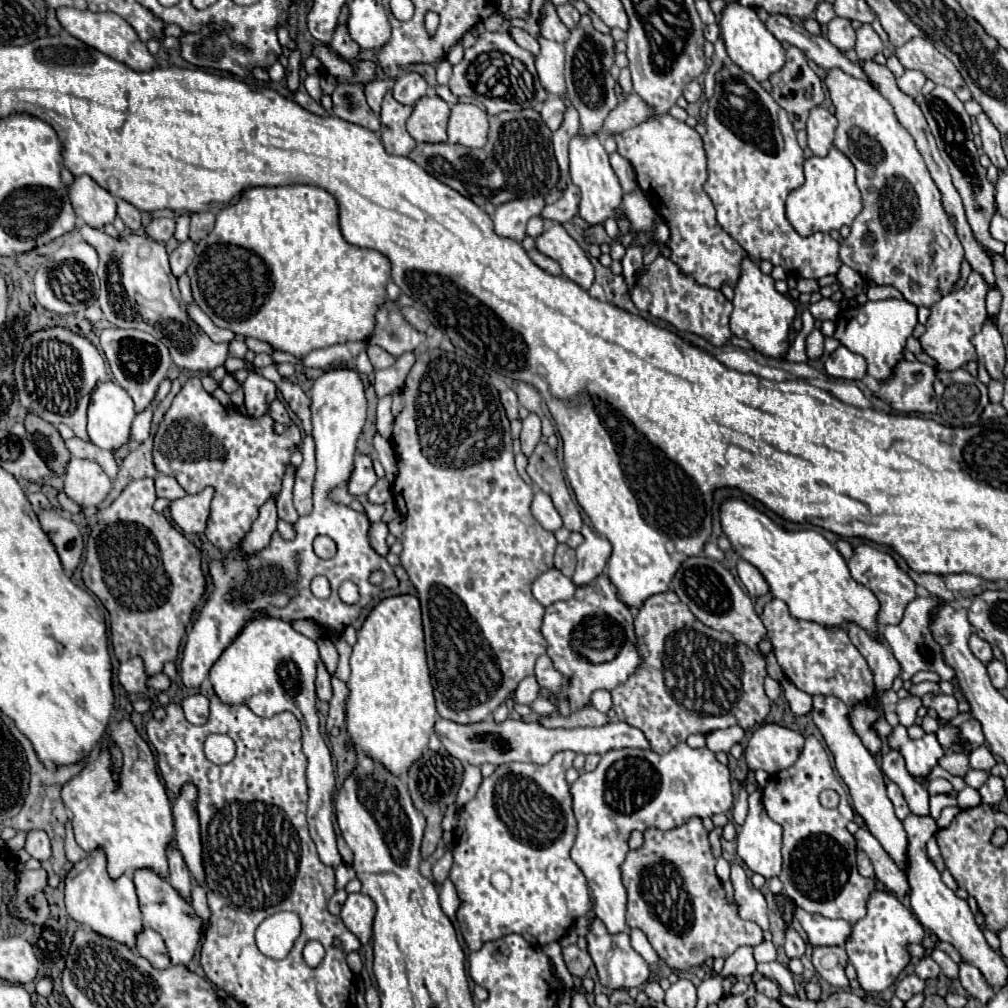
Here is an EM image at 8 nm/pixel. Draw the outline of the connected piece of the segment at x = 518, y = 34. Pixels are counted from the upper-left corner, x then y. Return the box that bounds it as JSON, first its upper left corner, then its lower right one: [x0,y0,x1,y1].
[508,26,540,54]

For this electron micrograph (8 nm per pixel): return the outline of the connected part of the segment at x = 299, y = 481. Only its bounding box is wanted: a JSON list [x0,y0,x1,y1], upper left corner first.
[294,436,316,516]

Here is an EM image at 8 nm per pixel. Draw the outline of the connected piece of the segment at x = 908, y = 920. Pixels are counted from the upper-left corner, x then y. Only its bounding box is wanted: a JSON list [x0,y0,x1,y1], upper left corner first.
[846,890,924,992]

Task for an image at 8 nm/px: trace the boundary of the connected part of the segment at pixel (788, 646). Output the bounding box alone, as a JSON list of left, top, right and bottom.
[762,600,899,726]

